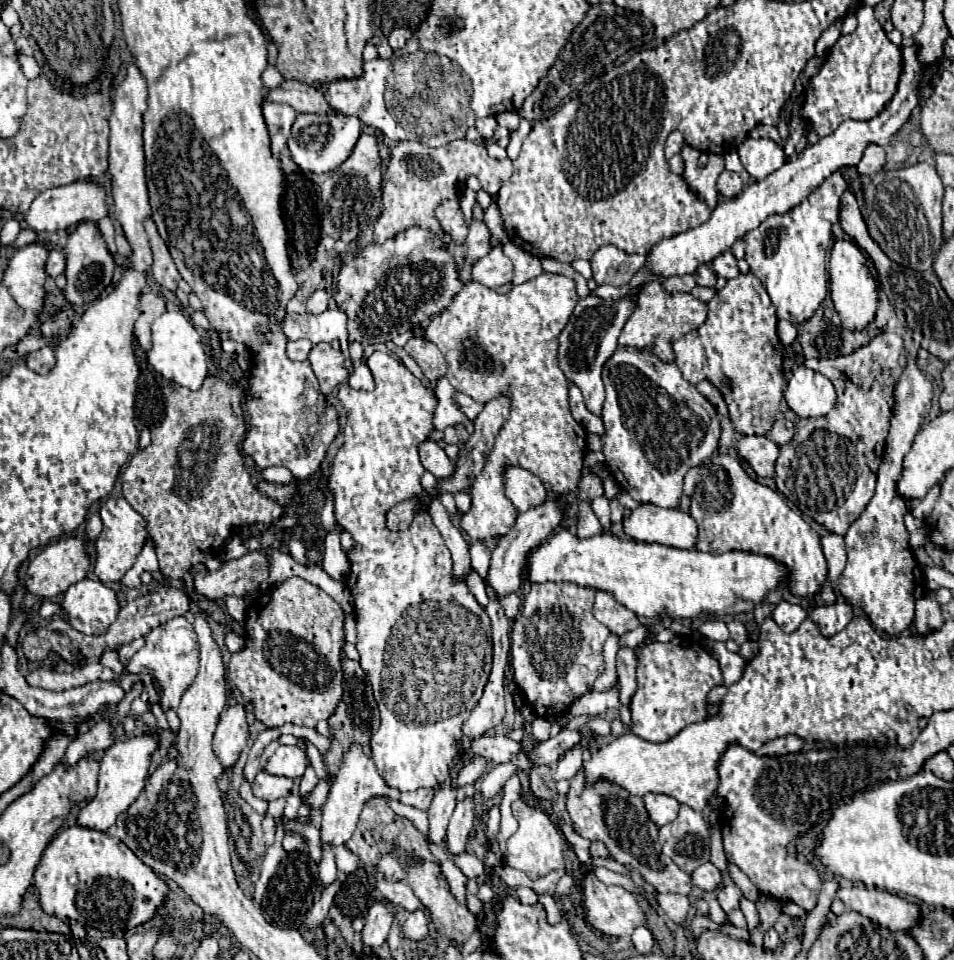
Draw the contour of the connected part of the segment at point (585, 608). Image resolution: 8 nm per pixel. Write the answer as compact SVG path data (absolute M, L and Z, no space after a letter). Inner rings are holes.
M543 582L533 584L523 602L523 612L517 616L511 628L511 664L515 684L525 692L527 700L533 704L537 716L553 718L565 712L579 696L593 688L593 682L605 670L603 662L603 644L611 634L607 626L603 626L593 616L593 600L595 590L585 586L577 586L573 582Z

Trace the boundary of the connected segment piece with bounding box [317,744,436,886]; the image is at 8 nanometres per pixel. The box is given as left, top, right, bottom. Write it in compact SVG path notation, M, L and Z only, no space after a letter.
M353 744L351 750L345 754L343 758L343 766L339 770L339 774L333 778L333 786L329 792L329 798L323 806L323 820L321 820L321 848L323 848L323 858L317 864L319 868L319 880L323 886L329 886L335 882L337 878L337 866L335 866L335 854L333 854L333 846L341 846L345 844L359 820L361 808L365 804L365 800L377 796L377 794L389 794L389 798L398 800L405 805L413 806L419 810L428 811L430 803L435 794L435 788L420 788L411 792L400 792L397 789L387 786L383 778L377 772L373 760L361 752L363 748L359 744Z

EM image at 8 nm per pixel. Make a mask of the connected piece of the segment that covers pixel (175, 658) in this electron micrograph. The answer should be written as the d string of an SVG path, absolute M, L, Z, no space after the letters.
M171 618L169 622L153 628L149 636L145 636L145 646L133 654L133 658L124 666L124 674L153 674L157 682L163 686L163 702L161 706L177 708L183 692L193 684L193 678L199 670L199 644L193 626L183 618Z

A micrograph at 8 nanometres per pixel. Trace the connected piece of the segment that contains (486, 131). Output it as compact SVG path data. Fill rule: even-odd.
M487 116L487 118L479 118L477 120L477 124L475 124L475 128L479 130L479 134L483 136L483 138L491 138L493 136L493 132L495 132L495 128L497 128L497 122L495 122L495 118L493 116Z

